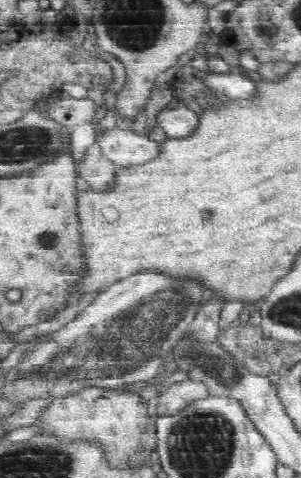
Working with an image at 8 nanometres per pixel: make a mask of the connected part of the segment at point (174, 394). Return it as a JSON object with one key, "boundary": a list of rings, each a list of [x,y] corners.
{"boundary":[[[197,380],[171,384],[159,394],[157,415],[172,415],[177,411],[182,411],[193,401],[208,396],[210,396],[210,393],[206,385]]]}

